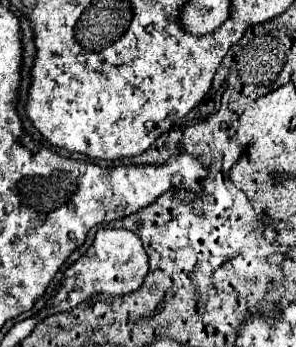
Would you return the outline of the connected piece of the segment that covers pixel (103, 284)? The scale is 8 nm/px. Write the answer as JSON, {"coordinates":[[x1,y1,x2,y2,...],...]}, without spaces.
{"coordinates":[[112,227,98,229,96,239,90,245,90,249,64,273,66,277,70,277,70,275,76,277,74,287,66,299,68,301,66,307,74,309,76,305,86,301,94,293,124,297,142,287,146,273,148,273,148,255,136,233,132,233,128,229,112,229]]}

